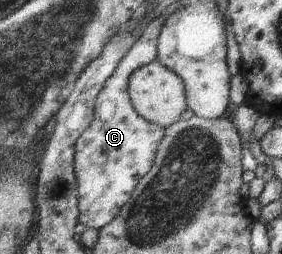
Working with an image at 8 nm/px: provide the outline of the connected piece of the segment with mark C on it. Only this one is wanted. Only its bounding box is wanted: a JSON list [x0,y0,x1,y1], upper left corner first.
[75,17,168,230]

